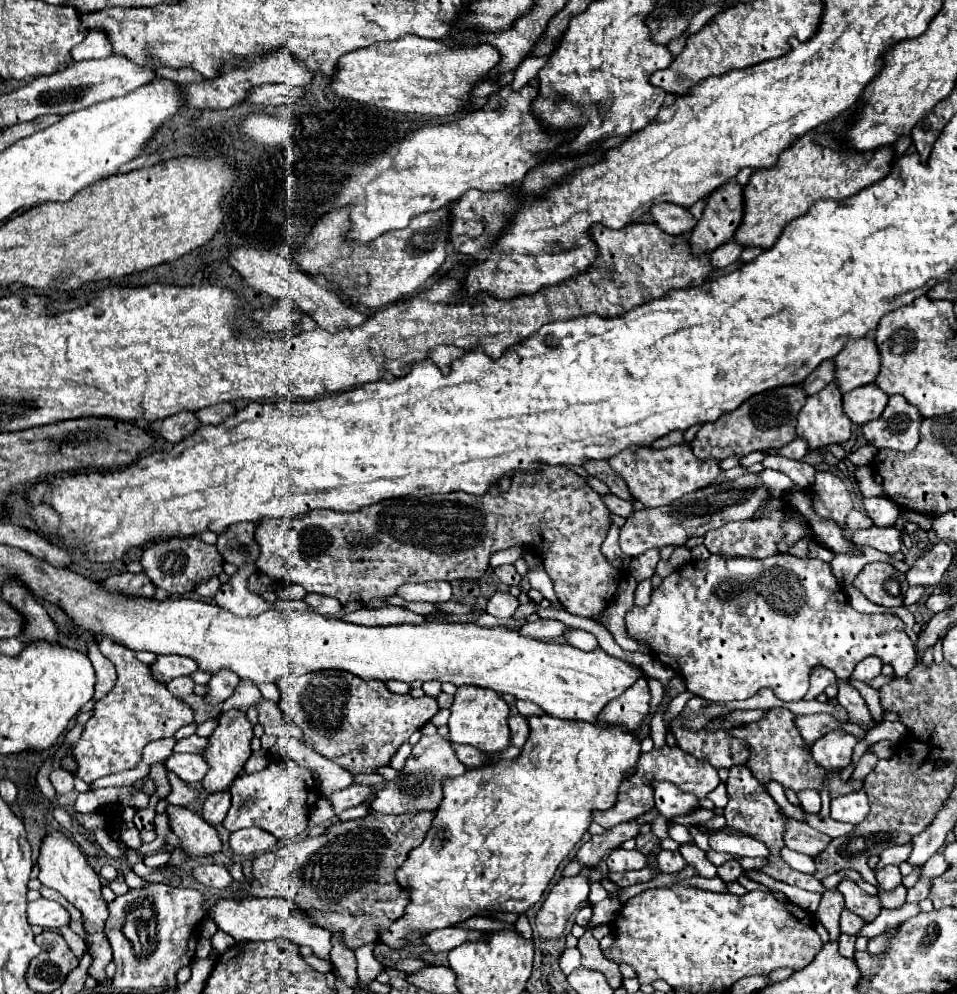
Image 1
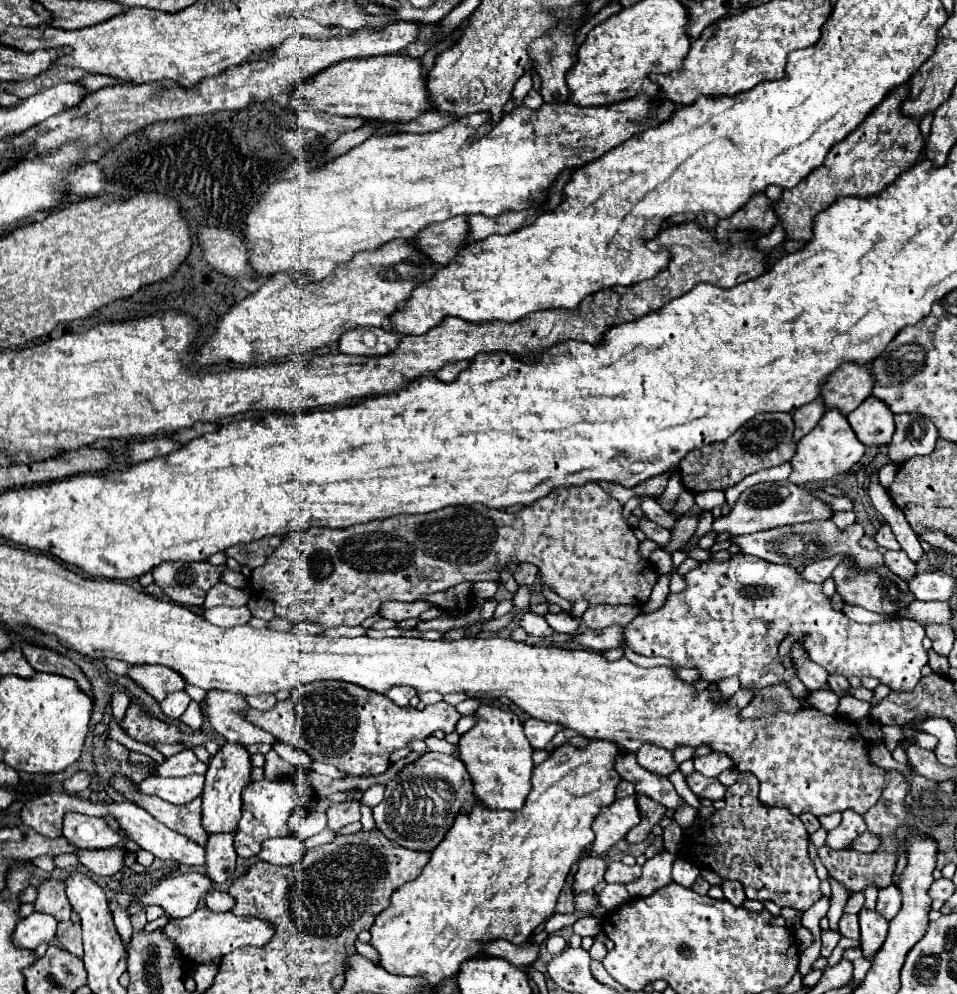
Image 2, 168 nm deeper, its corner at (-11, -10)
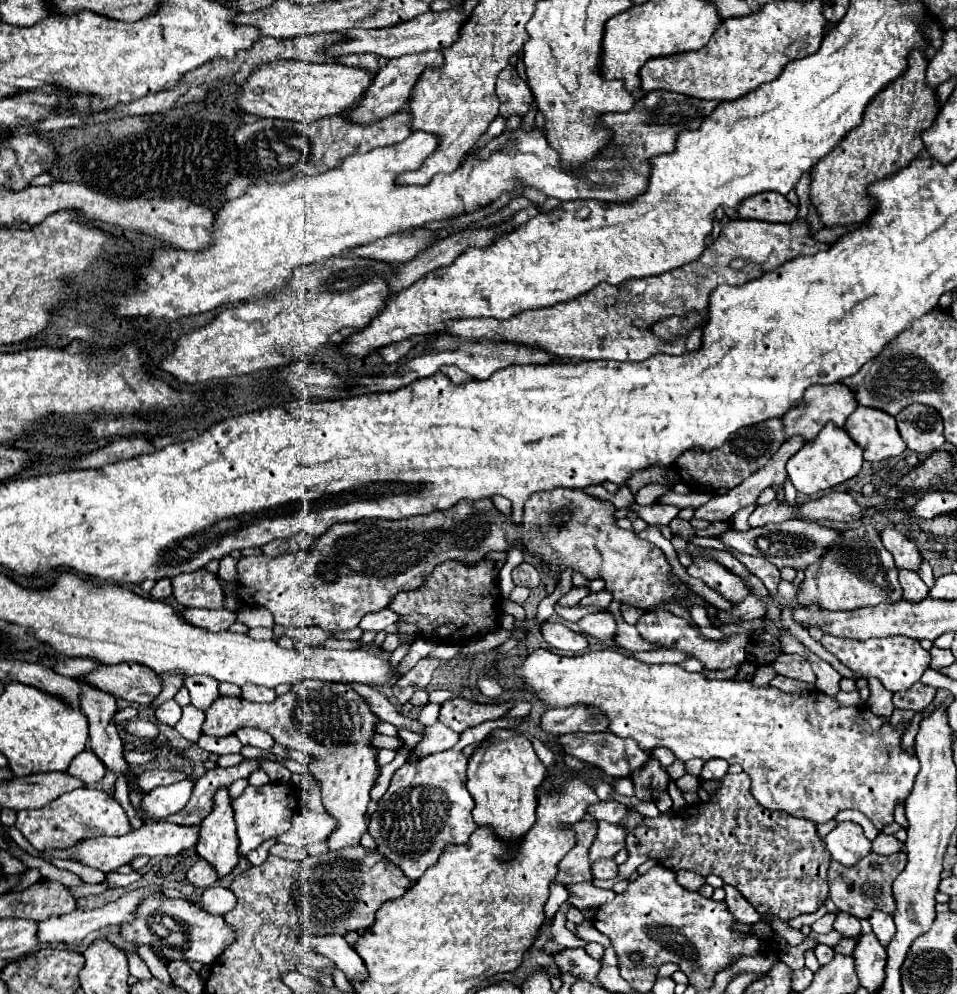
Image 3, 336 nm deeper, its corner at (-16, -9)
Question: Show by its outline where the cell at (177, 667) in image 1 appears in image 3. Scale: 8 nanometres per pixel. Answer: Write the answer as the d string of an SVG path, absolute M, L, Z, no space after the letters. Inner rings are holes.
M100 664L96 670L80 676L80 682L98 688L114 698L150 706L152 700L160 694L160 678L148 666L140 664Z

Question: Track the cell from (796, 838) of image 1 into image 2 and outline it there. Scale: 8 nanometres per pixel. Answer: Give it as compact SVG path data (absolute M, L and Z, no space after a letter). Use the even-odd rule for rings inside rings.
M823 845L819 859L827 867L829 875L839 879L847 891L865 891L867 885L887 887L895 879L897 857L889 853L859 853L853 849L831 849Z

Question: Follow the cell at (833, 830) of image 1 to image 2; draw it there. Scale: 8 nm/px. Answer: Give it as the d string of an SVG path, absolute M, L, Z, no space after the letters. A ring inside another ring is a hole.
M865 831L863 835L859 835L859 837L851 843L851 849L861 851L861 853L873 853L879 845L881 845L879 837L877 837L877 835L873 835L871 831Z

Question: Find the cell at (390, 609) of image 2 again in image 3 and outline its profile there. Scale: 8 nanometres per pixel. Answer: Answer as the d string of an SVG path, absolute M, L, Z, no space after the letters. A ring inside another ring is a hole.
M384 608L384 610L380 610L380 612L376 612L376 614L366 614L362 620L360 620L360 630L364 630L364 632L382 632L386 626L390 626L390 624L396 624L398 622L398 618L396 618L396 614L392 612L392 610L388 610L388 608Z

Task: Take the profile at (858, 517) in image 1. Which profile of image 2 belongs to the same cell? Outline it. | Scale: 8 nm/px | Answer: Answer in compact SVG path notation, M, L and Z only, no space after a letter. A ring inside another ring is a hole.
M833 555L833 557L827 557L827 559L821 559L821 561L817 561L817 563L811 563L811 565L807 565L805 569L803 569L803 577L807 579L807 581L815 581L815 583L823 583L833 571L835 571L835 567L839 565L839 563L843 563L845 559L851 559L849 555Z

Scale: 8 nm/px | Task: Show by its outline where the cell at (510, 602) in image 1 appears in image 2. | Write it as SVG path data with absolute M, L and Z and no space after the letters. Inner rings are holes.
M529 611L519 617L519 625L521 625L529 635L537 635L537 637L547 637L547 635L553 633L553 631L547 627L547 623L545 623L545 619L543 619L541 615L529 613Z

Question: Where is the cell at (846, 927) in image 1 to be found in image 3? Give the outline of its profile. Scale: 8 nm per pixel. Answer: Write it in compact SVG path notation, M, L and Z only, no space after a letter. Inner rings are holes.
M838 912L836 914L836 922L834 922L834 928L838 932L842 932L846 938L848 936L858 936L860 934L860 920L848 912Z

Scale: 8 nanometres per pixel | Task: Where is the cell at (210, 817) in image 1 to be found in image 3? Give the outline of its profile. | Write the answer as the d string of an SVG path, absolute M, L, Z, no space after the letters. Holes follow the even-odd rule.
M200 858L188 872L186 872L186 882L192 884L194 888L210 888L218 882L216 872Z

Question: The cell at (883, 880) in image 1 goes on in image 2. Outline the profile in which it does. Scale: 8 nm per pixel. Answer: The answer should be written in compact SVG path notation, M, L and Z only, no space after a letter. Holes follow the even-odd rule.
M895 881L891 885L879 889L879 899L877 899L875 909L881 915L885 915L887 919L893 919L899 913L899 909L901 909L901 889Z

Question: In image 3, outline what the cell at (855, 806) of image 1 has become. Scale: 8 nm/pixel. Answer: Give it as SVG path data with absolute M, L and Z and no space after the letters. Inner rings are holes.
M852 822L838 824L824 842L832 858L844 866L854 866L870 852L870 840L864 836L862 828Z

